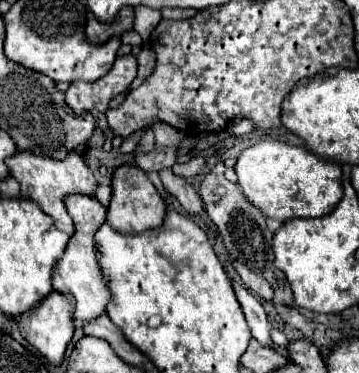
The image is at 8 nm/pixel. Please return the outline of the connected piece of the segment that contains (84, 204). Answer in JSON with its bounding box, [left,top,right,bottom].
[52,193,110,325]

